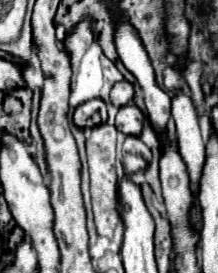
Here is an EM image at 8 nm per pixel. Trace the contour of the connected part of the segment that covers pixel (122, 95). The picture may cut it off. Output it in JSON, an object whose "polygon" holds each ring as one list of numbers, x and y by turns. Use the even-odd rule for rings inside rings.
{"polygon":[[128,81,116,83,116,85,112,87,112,91,110,91,110,101,112,101,112,105,116,105,116,107,128,105,128,103,132,101,132,97,134,97,134,89,132,89,132,85,130,85]]}

